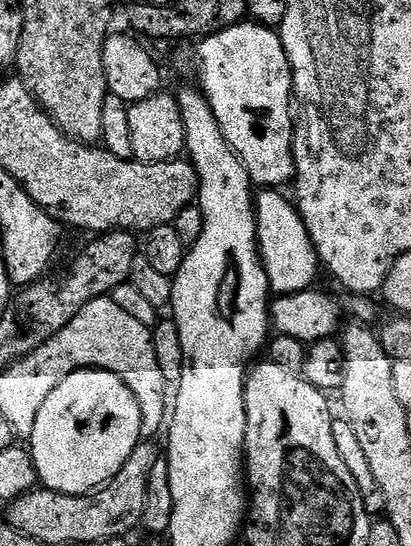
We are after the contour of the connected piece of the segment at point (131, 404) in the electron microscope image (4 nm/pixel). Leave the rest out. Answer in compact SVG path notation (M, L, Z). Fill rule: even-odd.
M83 368L78 370L74 374L62 378L62 382L58 382L58 386L54 386L54 391L50 394L50 398L46 398L46 403L43 404L42 410L38 410L38 418L34 422L34 430L30 437L30 451L32 453L32 461L36 467L37 481L43 487L50 489L51 492L61 492L67 496L87 496L95 492L96 489L104 487L108 481L113 480L118 474L118 470L122 470L122 466L126 466L130 454L134 454L136 447L142 443L141 430L142 410L130 390L130 386L126 386L126 382L122 382L122 378L118 378L118 374L110 374L101 368Z

